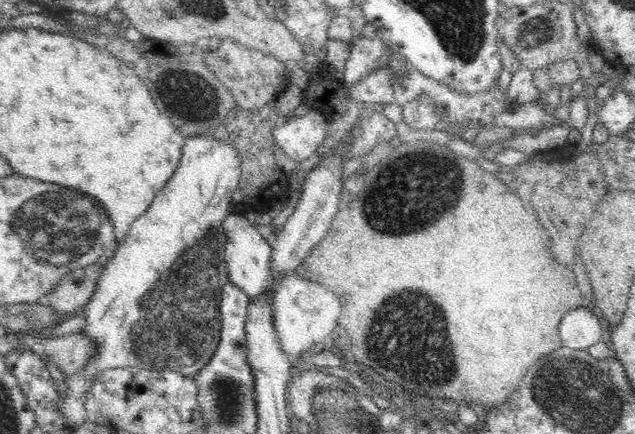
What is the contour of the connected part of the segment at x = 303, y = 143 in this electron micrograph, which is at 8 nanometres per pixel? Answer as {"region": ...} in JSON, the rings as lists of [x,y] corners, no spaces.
{"region":[[[310,110],[302,117],[282,122],[273,131],[273,138],[288,157],[297,163],[317,153],[325,143],[329,123],[320,110]]]}

